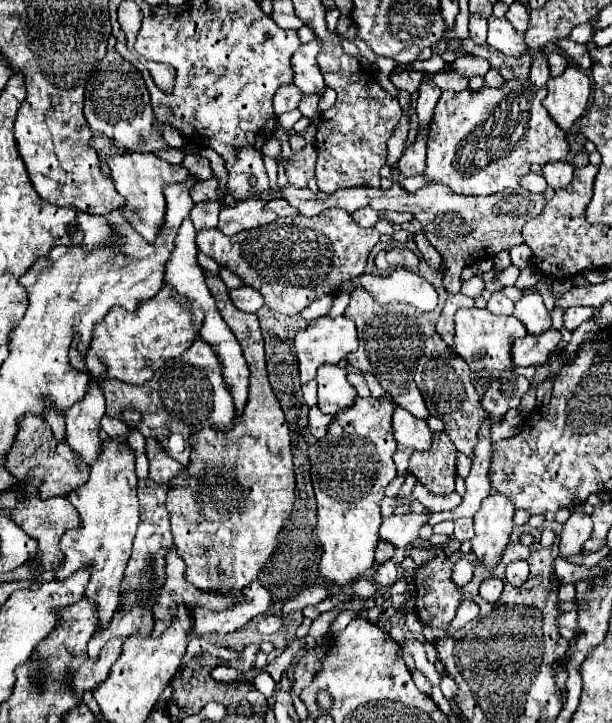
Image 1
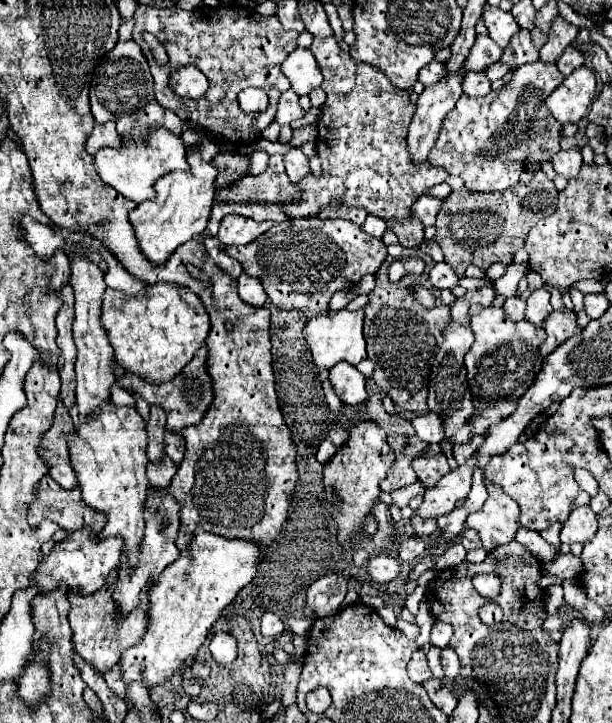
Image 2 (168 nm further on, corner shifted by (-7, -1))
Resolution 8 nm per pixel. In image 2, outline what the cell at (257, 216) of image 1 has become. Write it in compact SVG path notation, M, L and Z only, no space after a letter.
M228 214L222 218L220 222L220 232L218 238L224 246L234 246L234 244L248 244L252 240L256 240L260 234L264 234L268 228L272 228L274 222L266 220L266 222L254 222L250 218L244 216L236 216L236 214Z

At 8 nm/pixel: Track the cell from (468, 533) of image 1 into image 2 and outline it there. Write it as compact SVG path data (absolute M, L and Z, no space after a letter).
M466 528L464 530L464 534L462 534L462 546L466 548L466 550L474 550L474 548L482 548L482 542L480 542L480 538L478 538L478 534L476 534L476 530L472 530L472 528Z

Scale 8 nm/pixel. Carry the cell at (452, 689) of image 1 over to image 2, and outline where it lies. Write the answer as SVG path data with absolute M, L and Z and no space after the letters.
M450 646L442 648L442 668L444 668L444 674L448 678L456 678L460 674L460 662L458 662L458 656L452 652Z

